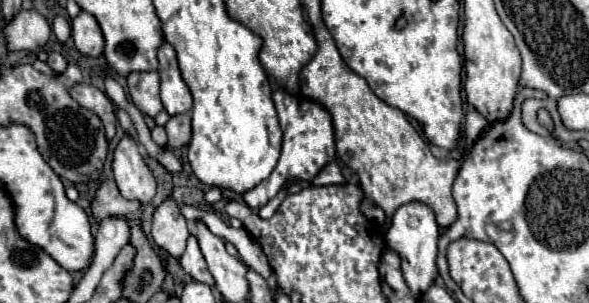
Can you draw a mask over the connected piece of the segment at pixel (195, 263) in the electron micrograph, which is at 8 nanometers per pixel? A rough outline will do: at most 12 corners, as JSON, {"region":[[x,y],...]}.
{"region":[[189,235],[179,259],[183,269],[201,283],[215,287],[197,237]]}

